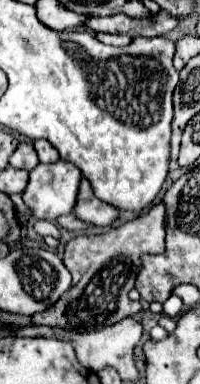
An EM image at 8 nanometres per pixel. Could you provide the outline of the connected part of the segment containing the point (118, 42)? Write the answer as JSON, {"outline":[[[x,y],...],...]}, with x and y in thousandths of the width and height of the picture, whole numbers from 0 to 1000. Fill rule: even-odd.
{"outline":[[[485,89],[485,104],[535,120],[645,120],[655,94],[625,89]]]}

